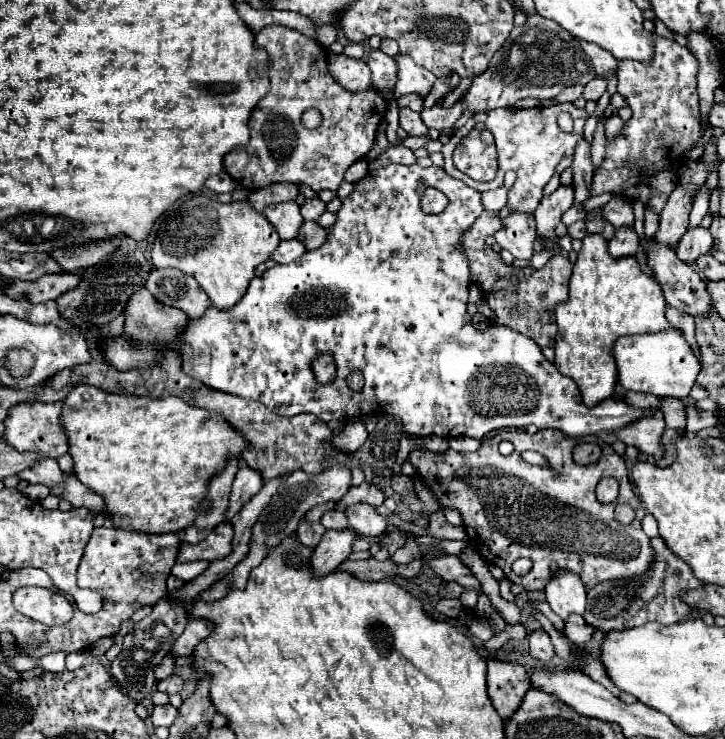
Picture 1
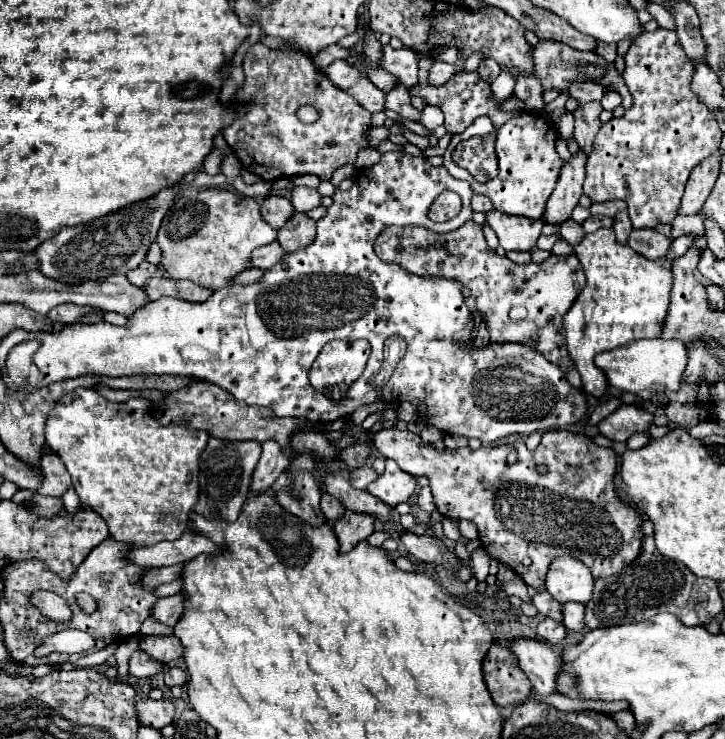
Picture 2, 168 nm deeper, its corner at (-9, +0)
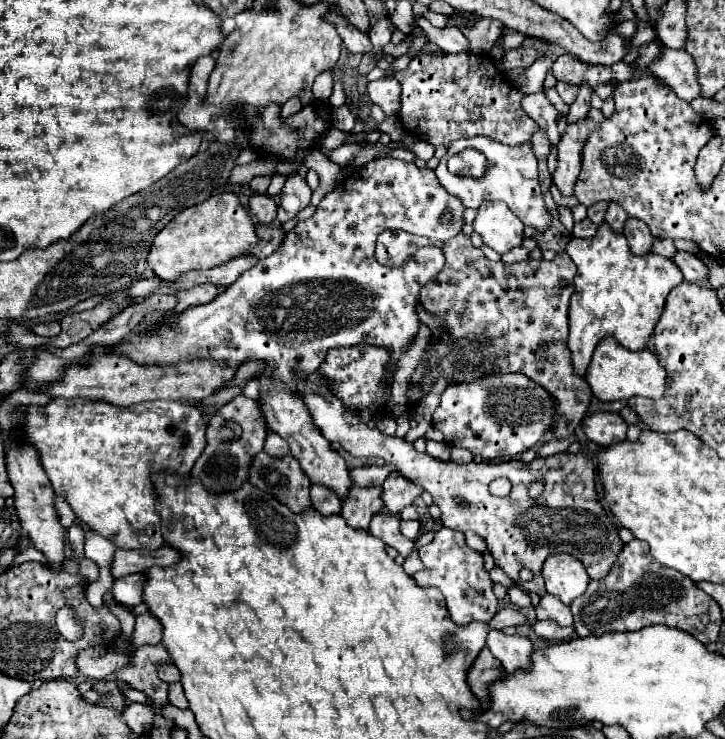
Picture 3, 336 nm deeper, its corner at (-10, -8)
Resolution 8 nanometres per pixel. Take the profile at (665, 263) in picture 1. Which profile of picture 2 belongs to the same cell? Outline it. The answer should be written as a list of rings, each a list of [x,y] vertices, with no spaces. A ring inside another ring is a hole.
[[[634,228],[630,234],[630,240],[628,240],[628,246],[634,252],[642,254],[644,258],[666,260],[670,246],[672,246],[672,238],[658,234],[658,232],[652,232],[652,228],[642,228],[642,230]]]

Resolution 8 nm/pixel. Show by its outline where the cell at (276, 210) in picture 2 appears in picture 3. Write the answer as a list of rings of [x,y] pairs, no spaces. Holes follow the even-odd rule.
[[[251,194],[249,212],[253,214],[255,222],[259,222],[259,224],[267,224],[267,222],[277,218],[275,202],[273,202],[273,198],[269,198],[265,194]]]

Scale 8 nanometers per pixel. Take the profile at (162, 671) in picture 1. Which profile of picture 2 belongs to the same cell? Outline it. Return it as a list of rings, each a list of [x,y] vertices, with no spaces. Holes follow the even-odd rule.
[[[136,650],[130,658],[130,674],[136,678],[150,678],[162,670],[164,670],[164,664],[158,660],[152,660],[152,656],[148,656],[142,650]]]

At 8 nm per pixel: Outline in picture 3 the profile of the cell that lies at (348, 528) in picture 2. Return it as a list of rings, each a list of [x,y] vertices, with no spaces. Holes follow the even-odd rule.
[[[353,484],[341,506],[341,516],[347,520],[347,524],[353,528],[367,530],[367,524],[371,522],[373,512],[383,510],[381,492],[383,492],[381,486],[361,488],[361,486]]]

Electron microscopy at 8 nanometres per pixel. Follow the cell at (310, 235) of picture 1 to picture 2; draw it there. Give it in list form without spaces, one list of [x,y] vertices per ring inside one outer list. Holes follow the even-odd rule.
[[[296,212],[294,220],[286,228],[278,230],[278,242],[288,248],[288,252],[302,250],[316,240],[316,220],[306,214]]]

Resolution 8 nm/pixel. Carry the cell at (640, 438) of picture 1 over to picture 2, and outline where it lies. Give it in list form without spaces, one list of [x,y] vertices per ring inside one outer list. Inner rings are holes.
[[[622,404],[616,412],[612,412],[598,424],[600,434],[604,434],[614,442],[626,442],[636,432],[650,434],[652,426],[654,416],[634,404]]]

